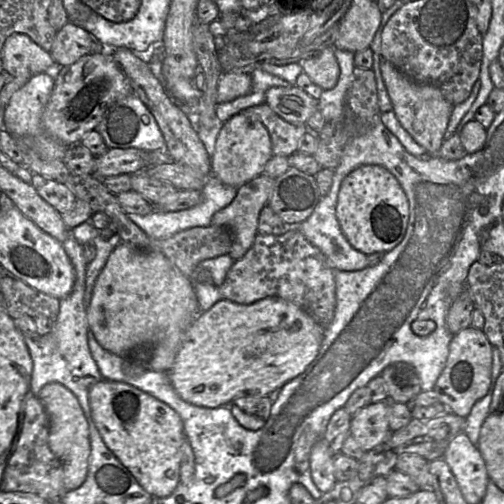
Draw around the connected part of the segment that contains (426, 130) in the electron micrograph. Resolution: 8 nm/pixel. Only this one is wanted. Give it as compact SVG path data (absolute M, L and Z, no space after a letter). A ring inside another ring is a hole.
M382 57L380 58L380 71L393 106L393 112L402 127L426 149L429 156L437 155L444 141L454 106L445 99L437 87L411 80Z

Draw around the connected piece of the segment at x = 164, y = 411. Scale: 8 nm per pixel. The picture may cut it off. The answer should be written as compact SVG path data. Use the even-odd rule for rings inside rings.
M102 378L89 390L91 414L105 445L154 498L173 493L180 482L184 425L168 405L140 389Z

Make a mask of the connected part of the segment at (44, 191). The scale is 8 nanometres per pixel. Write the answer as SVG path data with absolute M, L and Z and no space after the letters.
M33 173L31 184L37 193L60 214L71 210L77 200L67 186L40 174Z

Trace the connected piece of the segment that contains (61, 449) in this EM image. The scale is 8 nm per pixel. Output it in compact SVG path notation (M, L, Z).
M60 383L46 384L37 397L48 415L49 446L62 464L65 488L75 490L84 483L88 473L91 445L87 419L76 396Z

